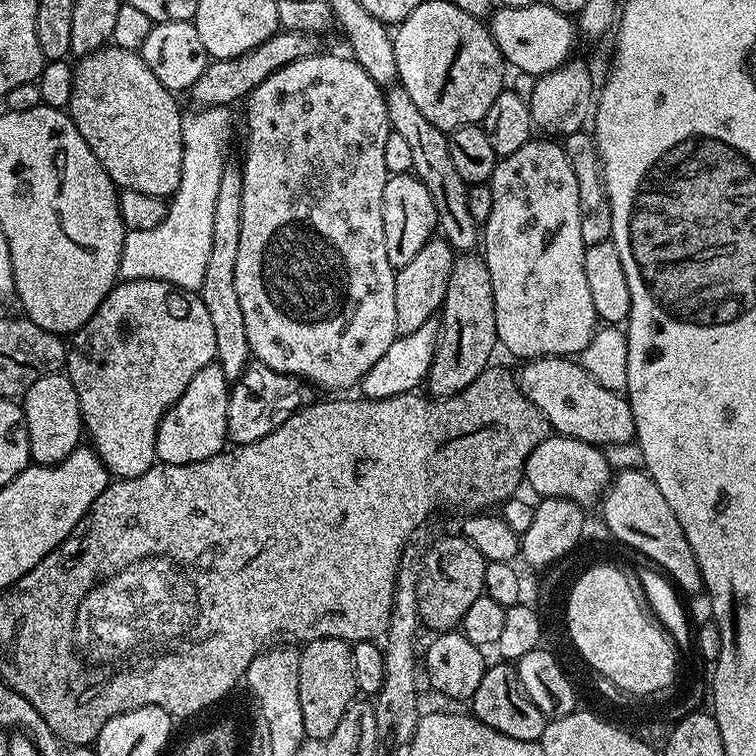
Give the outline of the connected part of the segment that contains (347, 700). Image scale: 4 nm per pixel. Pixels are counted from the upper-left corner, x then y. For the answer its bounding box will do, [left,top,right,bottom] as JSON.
[298,638,358,740]

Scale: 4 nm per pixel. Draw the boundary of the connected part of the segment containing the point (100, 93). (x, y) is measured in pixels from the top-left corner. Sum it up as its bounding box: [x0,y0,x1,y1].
[66,46,184,198]

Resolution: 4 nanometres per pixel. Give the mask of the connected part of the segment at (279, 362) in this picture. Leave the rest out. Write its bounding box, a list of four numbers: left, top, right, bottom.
[234,54,397,389]

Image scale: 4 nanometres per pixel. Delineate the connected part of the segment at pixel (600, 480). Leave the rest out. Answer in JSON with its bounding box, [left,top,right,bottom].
[524,434,614,506]

